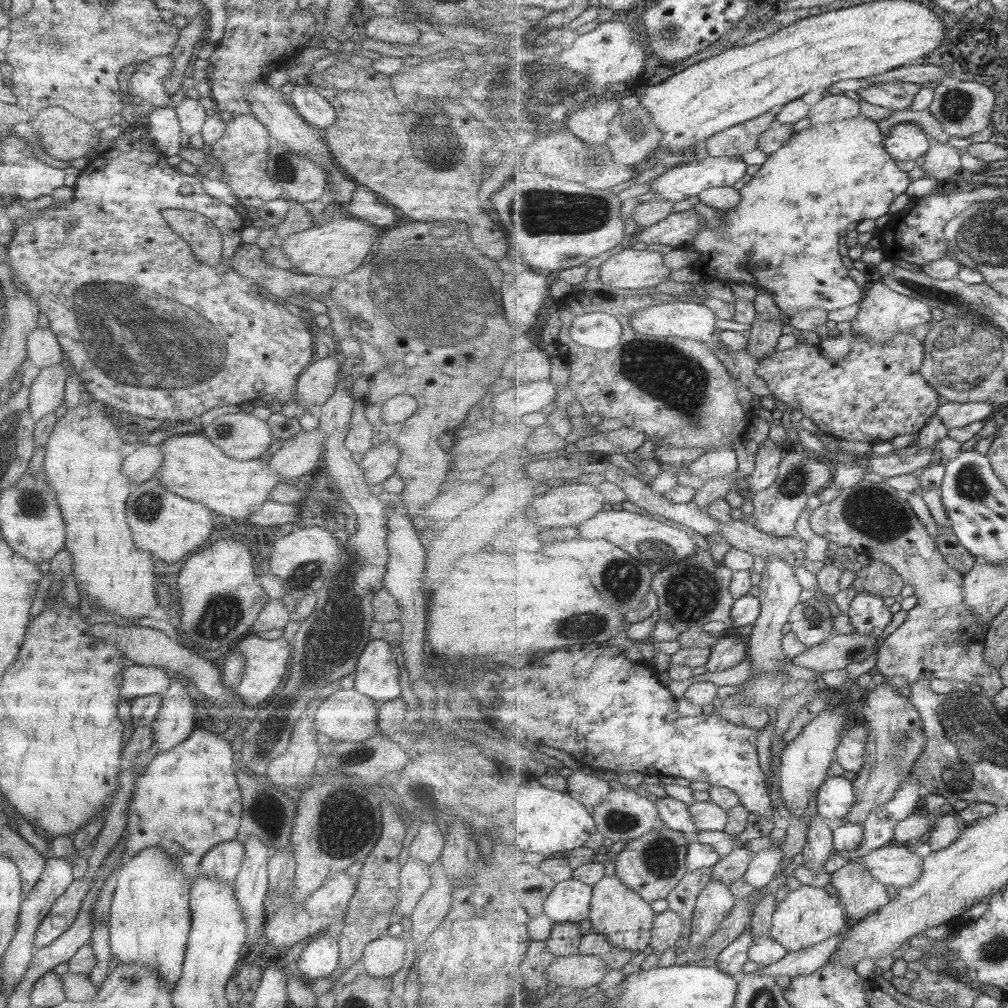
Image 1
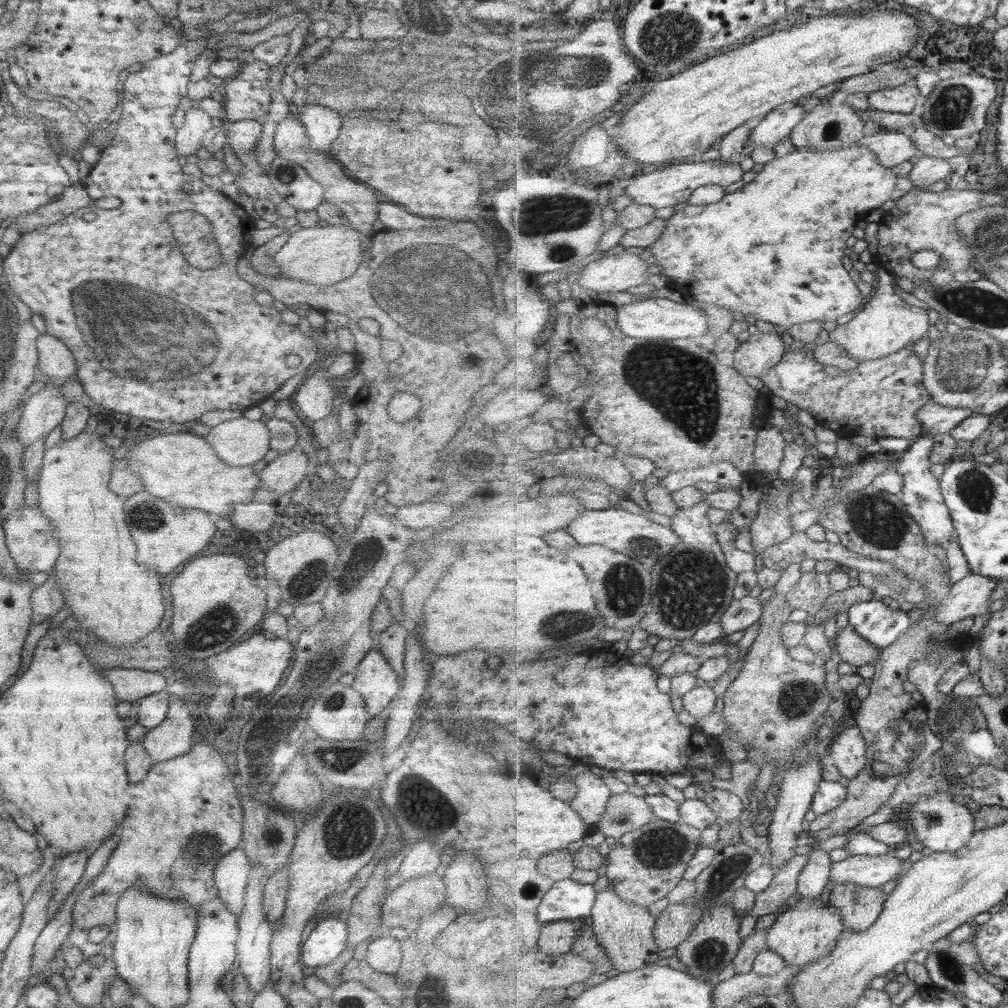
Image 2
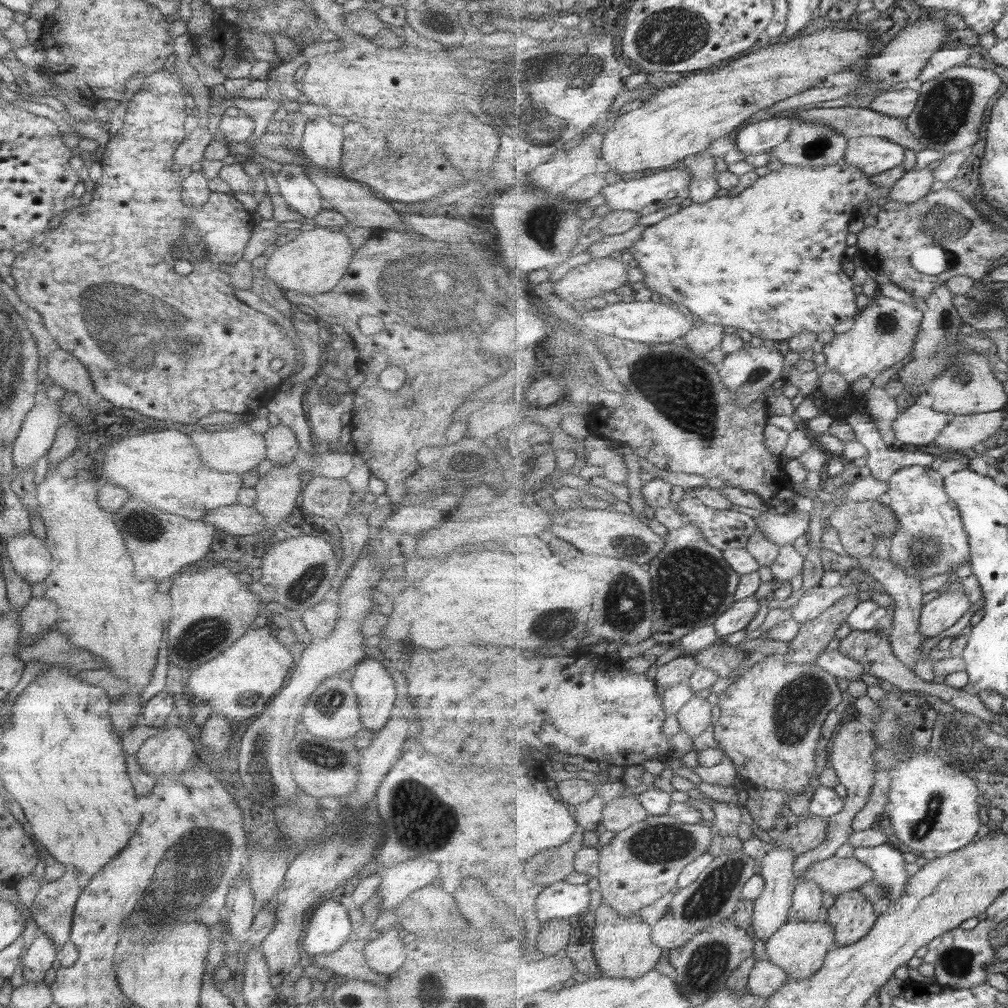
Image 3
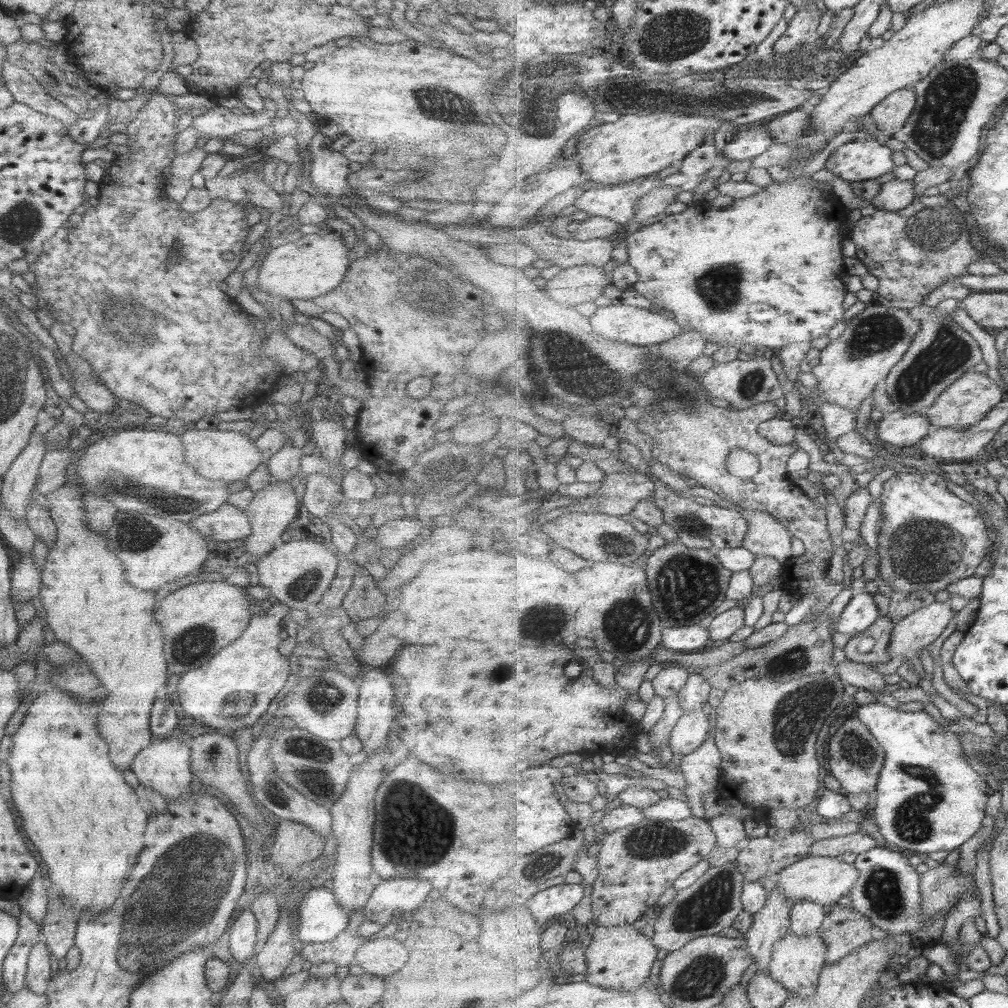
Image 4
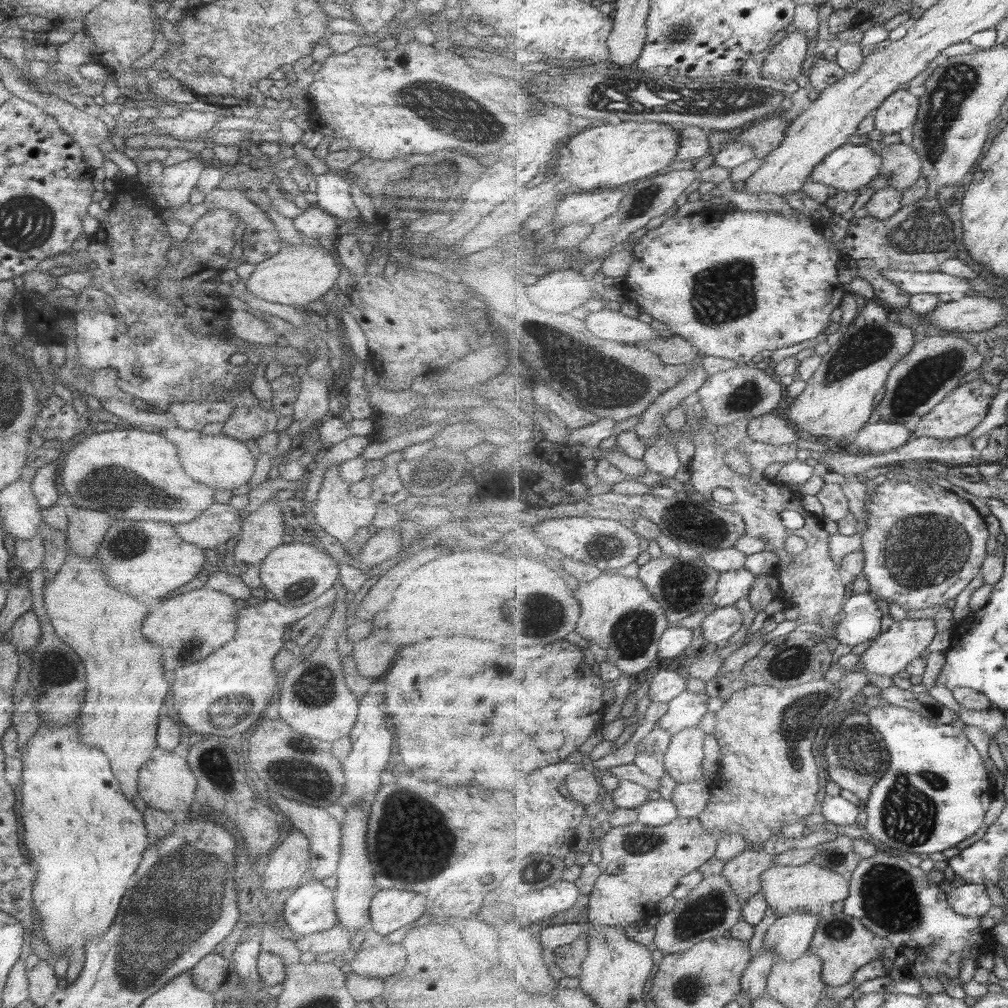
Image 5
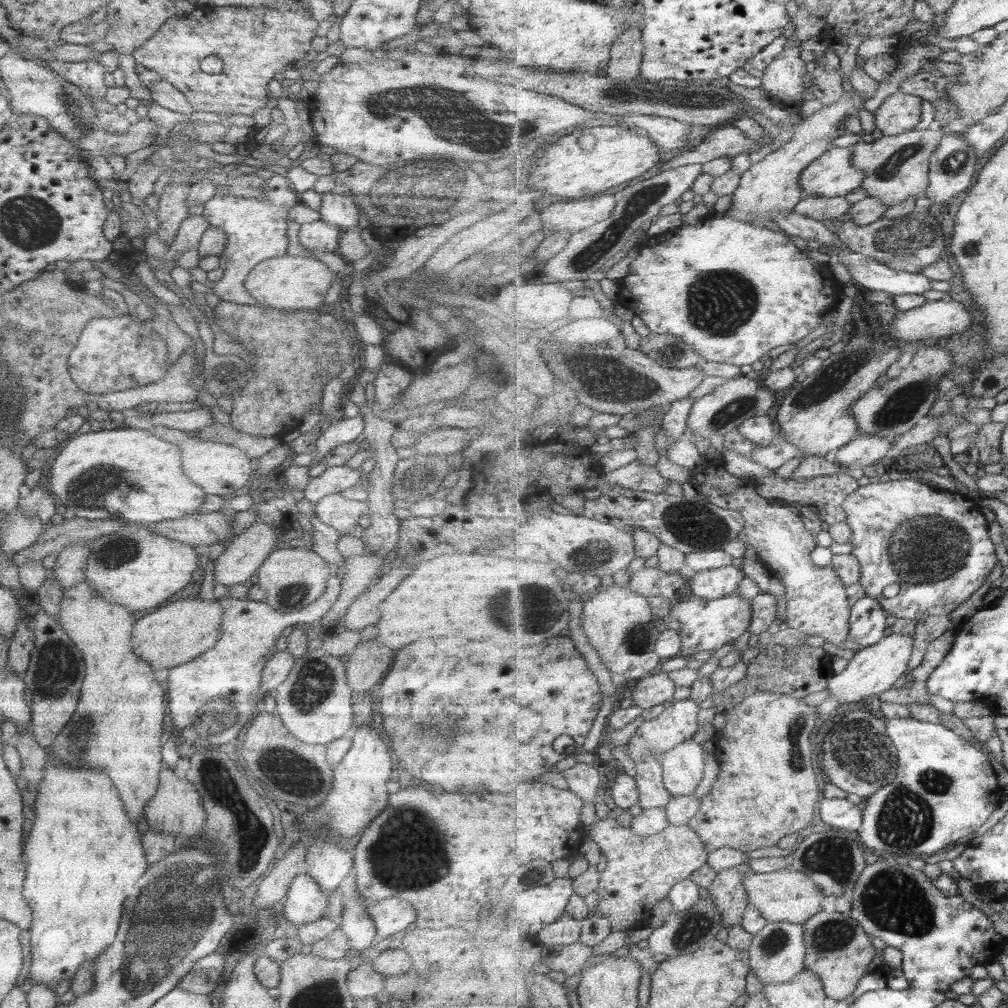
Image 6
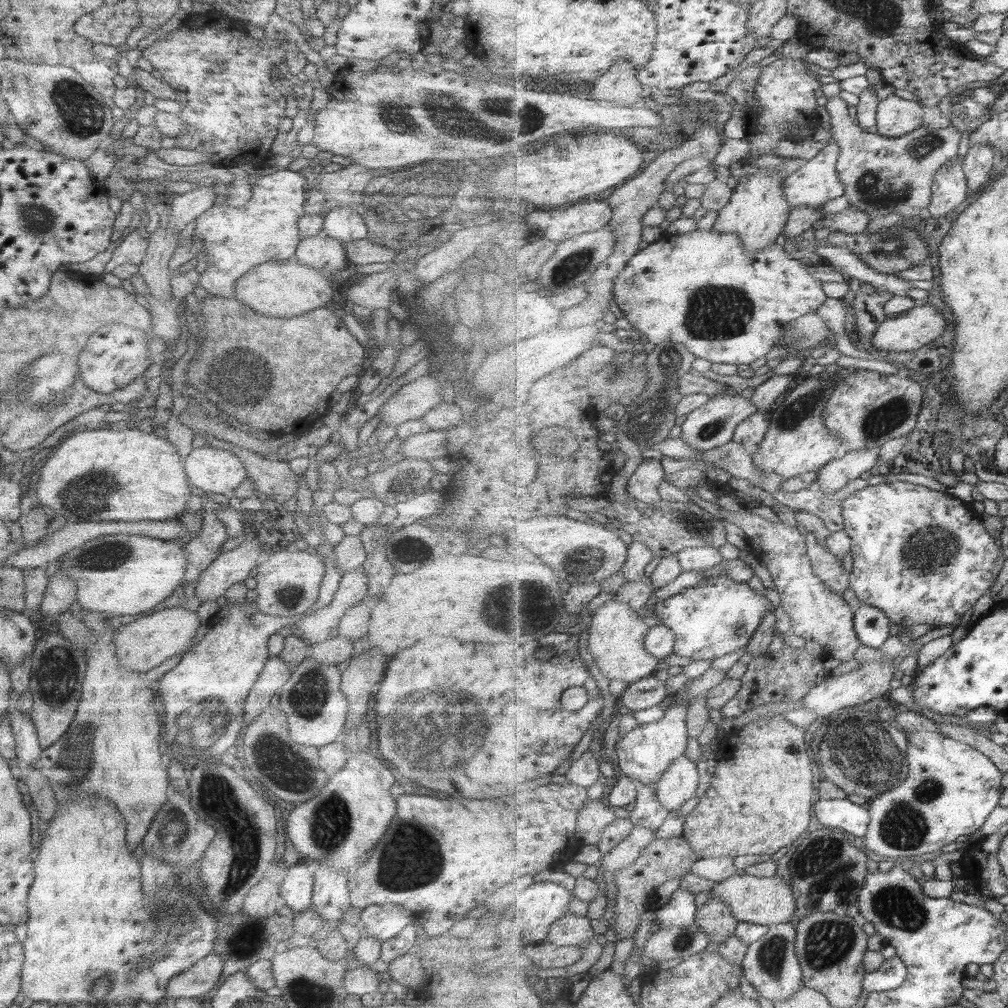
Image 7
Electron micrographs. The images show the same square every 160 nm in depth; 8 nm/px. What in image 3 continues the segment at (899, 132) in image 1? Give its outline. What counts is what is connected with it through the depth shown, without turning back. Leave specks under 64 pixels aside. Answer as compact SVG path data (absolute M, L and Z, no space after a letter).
M859 136L848 140L843 161L873 176L902 166L905 149L882 136Z

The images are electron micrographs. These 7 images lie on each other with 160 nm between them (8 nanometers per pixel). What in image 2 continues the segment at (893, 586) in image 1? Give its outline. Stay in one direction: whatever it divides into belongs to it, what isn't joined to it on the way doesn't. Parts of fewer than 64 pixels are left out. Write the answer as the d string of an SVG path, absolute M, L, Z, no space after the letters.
M857 585L849 587L847 590L834 592L824 604L824 609L814 619L818 624L825 624L831 616L839 612L848 611L853 605L861 602L871 601L877 598L873 592L873 587Z

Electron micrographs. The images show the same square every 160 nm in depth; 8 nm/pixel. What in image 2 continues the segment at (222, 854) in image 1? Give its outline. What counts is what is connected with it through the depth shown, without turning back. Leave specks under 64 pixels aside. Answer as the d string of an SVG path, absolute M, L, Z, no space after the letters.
M240 849L225 854L214 868L214 887L223 906L239 916L243 906L244 886L248 881L250 862Z

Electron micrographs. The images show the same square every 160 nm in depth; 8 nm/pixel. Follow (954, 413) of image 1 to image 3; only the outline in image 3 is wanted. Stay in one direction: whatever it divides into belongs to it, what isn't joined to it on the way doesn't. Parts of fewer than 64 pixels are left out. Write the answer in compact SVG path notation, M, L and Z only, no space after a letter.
M915 403L899 415L892 427L897 445L931 446L948 424L949 416L946 412Z

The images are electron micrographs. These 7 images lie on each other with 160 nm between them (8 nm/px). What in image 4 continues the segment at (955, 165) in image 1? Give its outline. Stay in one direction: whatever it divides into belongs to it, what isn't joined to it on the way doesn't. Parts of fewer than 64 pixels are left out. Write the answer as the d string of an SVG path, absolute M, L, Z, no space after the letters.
M893 179L881 185L881 192L871 201L877 210L897 212L907 208L914 200L916 184L913 180Z

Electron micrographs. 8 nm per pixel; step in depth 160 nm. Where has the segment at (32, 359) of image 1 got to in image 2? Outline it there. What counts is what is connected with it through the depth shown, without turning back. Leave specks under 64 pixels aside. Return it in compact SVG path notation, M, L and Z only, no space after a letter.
M40 334L35 339L38 360L36 369L56 386L76 376L76 364L69 349L57 338Z

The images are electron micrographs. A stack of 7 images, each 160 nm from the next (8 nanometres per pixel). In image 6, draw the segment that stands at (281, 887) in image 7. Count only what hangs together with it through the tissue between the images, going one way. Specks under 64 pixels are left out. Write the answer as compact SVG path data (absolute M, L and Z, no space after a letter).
M301 872L291 879L281 906L283 916L296 928L326 916L327 904L316 881Z

